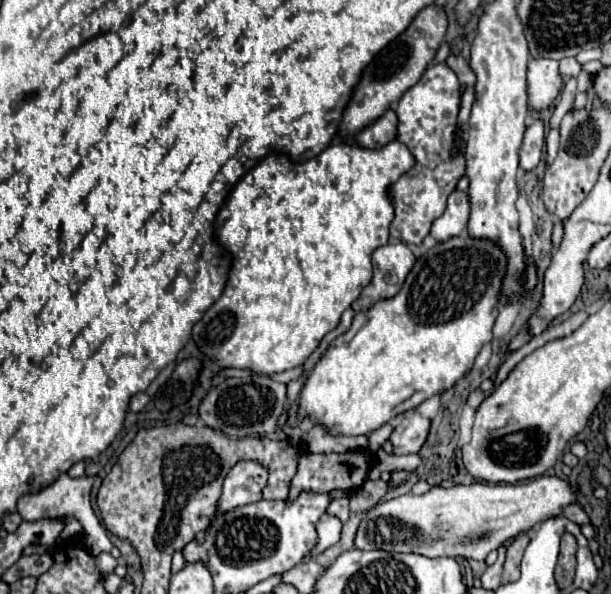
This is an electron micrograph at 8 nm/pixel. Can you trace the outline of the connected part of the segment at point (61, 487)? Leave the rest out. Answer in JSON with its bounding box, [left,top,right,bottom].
[17,474,113,556]

